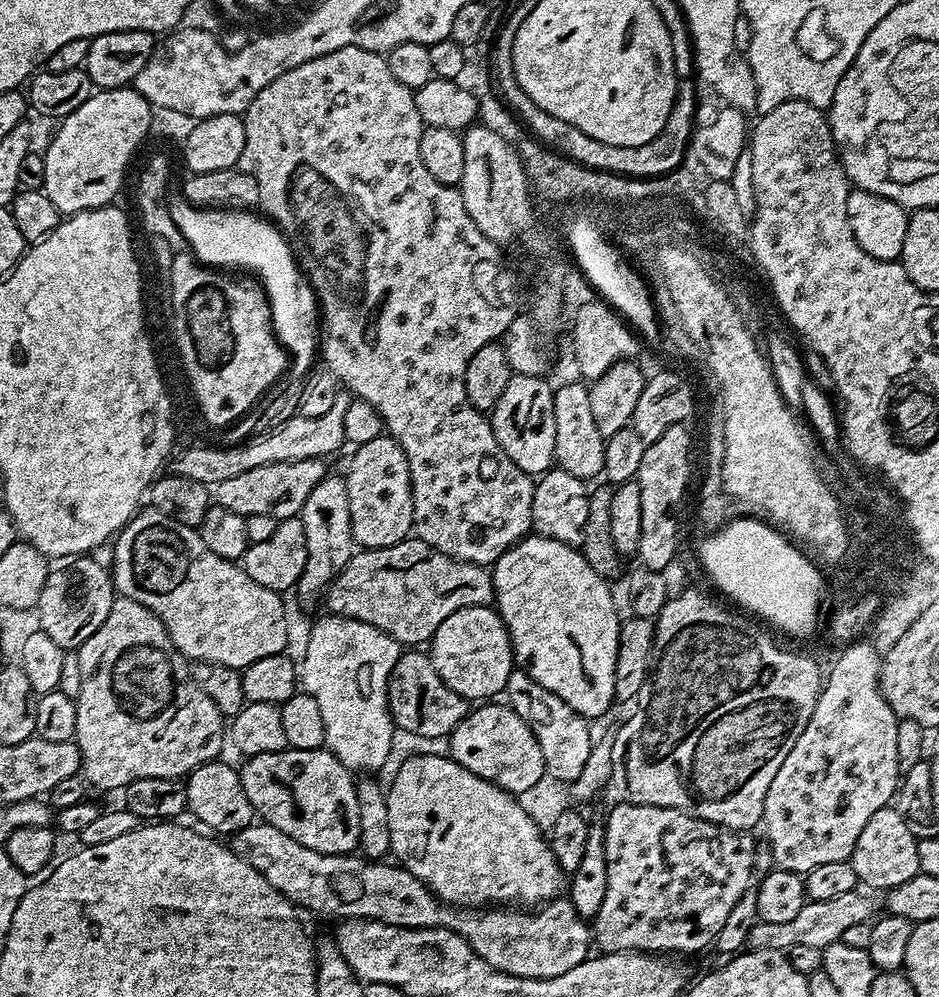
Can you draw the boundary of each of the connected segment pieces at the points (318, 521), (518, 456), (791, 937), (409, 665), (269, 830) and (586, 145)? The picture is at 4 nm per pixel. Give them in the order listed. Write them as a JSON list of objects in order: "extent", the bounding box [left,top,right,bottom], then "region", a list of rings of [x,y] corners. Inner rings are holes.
[{"extent":[295,474,354,604],"region":[[[327,474],[322,478],[299,512],[300,521],[306,530],[306,566],[296,584],[295,595],[300,595],[304,604],[312,604],[323,597],[333,578],[346,566],[354,554],[352,527],[350,526],[350,498],[346,490],[346,479],[343,475]]]},{"extent":[490,375,556,478],"region":[[[513,375],[511,382],[502,390],[502,398],[492,407],[490,419],[494,438],[498,438],[498,446],[506,450],[510,462],[518,466],[529,476],[536,478],[553,467],[556,455],[554,454],[554,398],[553,385],[547,384],[544,376],[517,376]]]},{"extent":[747,890,873,952],"region":[[[857,890],[850,894],[841,894],[839,898],[826,898],[826,902],[808,900],[802,906],[802,911],[790,918],[790,922],[766,922],[760,920],[749,931],[747,947],[769,948],[784,952],[790,946],[818,946],[823,950],[836,940],[843,940],[850,926],[867,924],[873,919],[872,900],[863,891]]]},{"extent":[388,650,470,740],"region":[[[404,650],[401,651],[398,662],[394,662],[394,670],[388,679],[388,712],[392,716],[393,725],[397,729],[400,728],[404,732],[409,732],[412,736],[421,736],[424,740],[440,740],[452,735],[454,726],[458,726],[458,722],[462,722],[462,718],[466,718],[466,714],[470,710],[469,701],[459,696],[454,690],[450,690],[450,686],[446,686],[442,682],[442,678],[434,670],[431,655],[424,656],[420,650]]]},{"extent":[230,822,594,978],"region":[[[253,822],[242,830],[231,833],[230,847],[242,862],[254,866],[274,890],[278,890],[297,909],[317,912],[320,916],[340,916],[339,918],[359,918],[377,920],[393,924],[399,928],[451,928],[494,970],[514,974],[522,978],[554,978],[574,970],[581,962],[589,959],[588,944],[593,943],[594,932],[589,921],[574,910],[572,901],[567,898],[553,898],[535,910],[521,910],[516,906],[492,906],[487,910],[475,908],[455,908],[439,900],[421,880],[414,878],[405,868],[393,866],[388,862],[364,862],[356,854],[335,856],[322,854],[309,847],[299,845],[293,838],[277,827],[265,822]]]},{"extent":[490,40,690,177],"region":[[[504,40],[504,44],[500,44],[500,52],[491,49],[490,66],[494,71],[495,87],[504,104],[526,125],[527,131],[548,149],[560,153],[561,156],[569,158],[582,167],[631,177],[662,177],[685,163],[690,152],[690,140],[680,140],[680,152],[676,152],[676,156],[668,156],[668,164],[664,164],[664,140],[659,140],[656,136],[650,138],[650,142],[642,142],[642,146],[610,146],[606,142],[598,142],[598,138],[590,138],[590,134],[582,134],[578,126],[570,126],[570,122],[562,122],[562,118],[554,118],[554,114],[546,114],[546,110],[542,110],[542,106],[534,103],[530,94],[522,90],[514,70],[513,50],[514,40]]]}]

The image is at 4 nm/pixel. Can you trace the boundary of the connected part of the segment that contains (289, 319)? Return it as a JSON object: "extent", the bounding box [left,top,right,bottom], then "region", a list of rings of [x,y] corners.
{"extent":[170,198,318,378],"region":[[[183,198],[177,200],[170,203],[170,214],[196,259],[209,266],[247,270],[258,278],[268,296],[273,321],[288,327],[279,329],[278,339],[290,357],[290,372],[299,378],[307,377],[313,367],[312,359],[318,356],[318,301],[311,284],[302,275],[287,240],[267,219],[252,216],[256,214],[251,211],[205,210],[193,208]]]}

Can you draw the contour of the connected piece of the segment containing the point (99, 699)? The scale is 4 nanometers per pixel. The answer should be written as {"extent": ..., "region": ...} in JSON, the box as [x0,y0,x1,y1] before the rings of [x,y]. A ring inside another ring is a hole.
{"extent":[76,595,226,790],"region":[[[117,595],[106,622],[78,649],[82,690],[76,699],[76,745],[80,747],[82,776],[96,788],[123,790],[136,779],[186,778],[198,766],[209,764],[226,748],[226,717],[192,680],[189,661],[174,646],[166,626],[146,606]]]}

